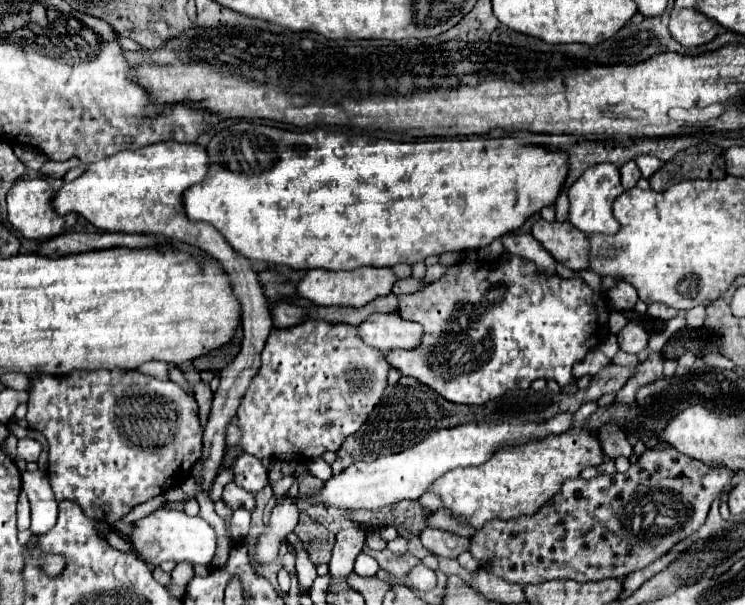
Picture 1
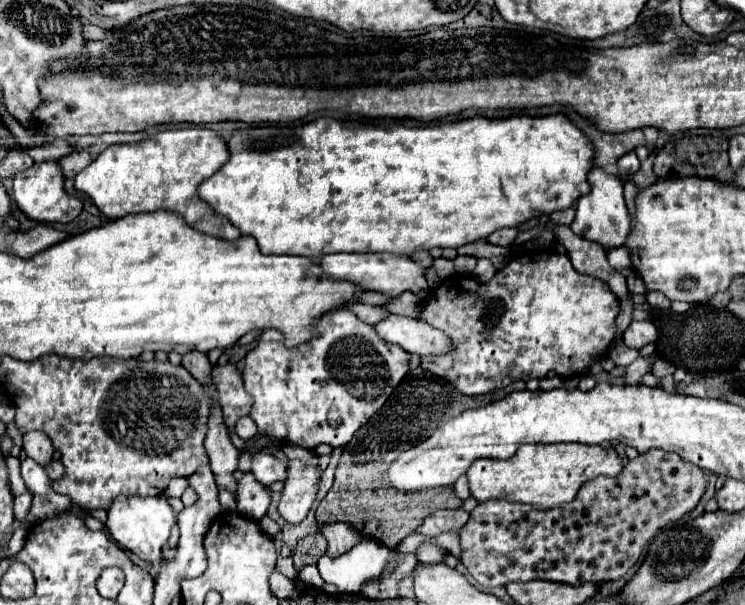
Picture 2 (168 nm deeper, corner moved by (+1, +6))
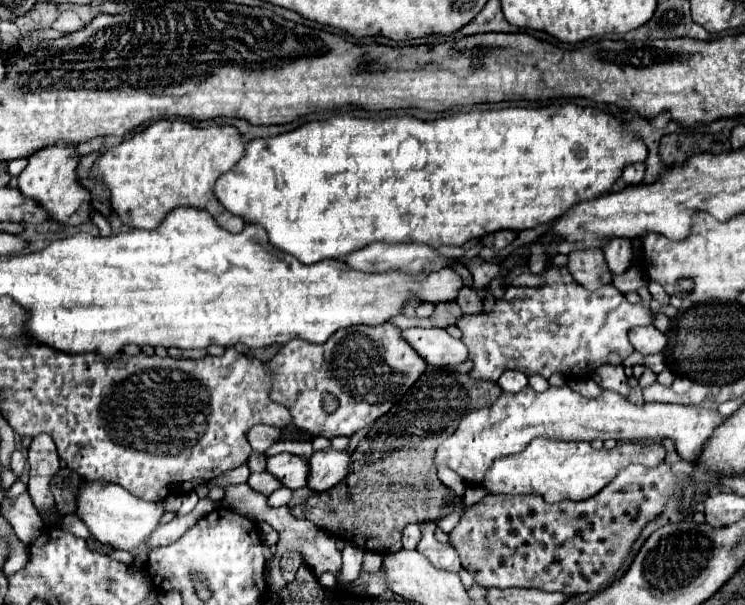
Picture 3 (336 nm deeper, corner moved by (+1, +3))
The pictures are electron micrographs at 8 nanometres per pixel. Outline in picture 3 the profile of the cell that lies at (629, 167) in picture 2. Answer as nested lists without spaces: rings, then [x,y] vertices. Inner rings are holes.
[[[633,163],[633,165],[627,165],[623,169],[621,179],[629,185],[637,185],[643,181],[643,175],[645,175],[645,163]]]

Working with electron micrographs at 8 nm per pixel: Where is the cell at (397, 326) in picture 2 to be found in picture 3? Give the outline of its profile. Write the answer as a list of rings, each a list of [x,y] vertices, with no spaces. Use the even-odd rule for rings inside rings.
[[[405,329],[405,339],[413,345],[413,349],[427,359],[429,365],[445,367],[459,365],[467,359],[467,347],[461,339],[451,337],[445,329]]]

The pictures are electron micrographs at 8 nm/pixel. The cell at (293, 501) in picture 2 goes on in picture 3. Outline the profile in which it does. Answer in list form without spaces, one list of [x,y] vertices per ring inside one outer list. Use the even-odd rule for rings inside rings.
[[[321,449],[315,451],[309,459],[311,475],[309,475],[309,489],[311,491],[327,491],[335,485],[339,485],[347,473],[351,463],[351,451],[349,449]]]

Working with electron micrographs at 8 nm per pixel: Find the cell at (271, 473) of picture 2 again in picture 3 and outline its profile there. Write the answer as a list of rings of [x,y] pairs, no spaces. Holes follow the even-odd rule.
[[[279,453],[267,459],[267,471],[273,473],[289,489],[307,487],[309,463],[303,457],[297,457],[291,453]]]

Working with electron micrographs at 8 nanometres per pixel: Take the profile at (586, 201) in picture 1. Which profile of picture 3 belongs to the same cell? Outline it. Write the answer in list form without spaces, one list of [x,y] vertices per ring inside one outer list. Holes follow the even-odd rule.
[[[613,239],[611,243],[607,243],[603,247],[605,259],[609,269],[613,271],[613,275],[621,275],[631,267],[631,259],[633,259],[633,251],[631,251],[631,241],[627,239]]]

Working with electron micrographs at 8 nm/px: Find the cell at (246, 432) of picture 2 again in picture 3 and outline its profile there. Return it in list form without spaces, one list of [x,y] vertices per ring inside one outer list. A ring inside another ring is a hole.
[[[255,425],[251,427],[247,439],[251,443],[251,447],[259,453],[265,453],[275,441],[279,441],[281,431],[277,427],[269,427],[269,425]]]

